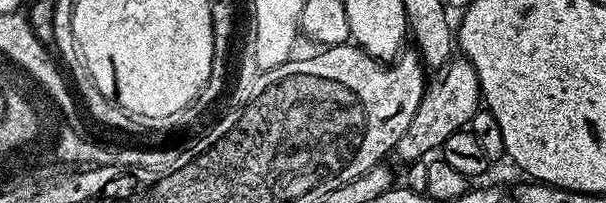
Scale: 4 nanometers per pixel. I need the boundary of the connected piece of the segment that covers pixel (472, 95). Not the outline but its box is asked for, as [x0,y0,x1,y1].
[393,58,482,166]

